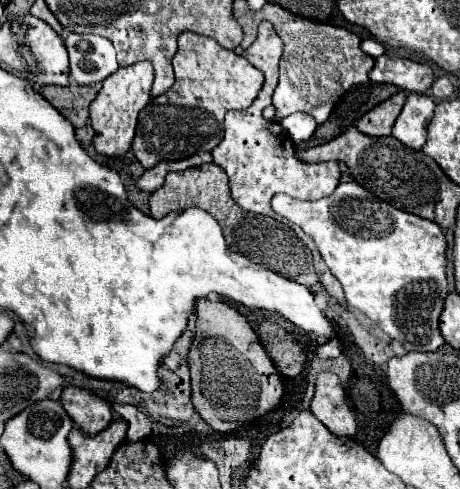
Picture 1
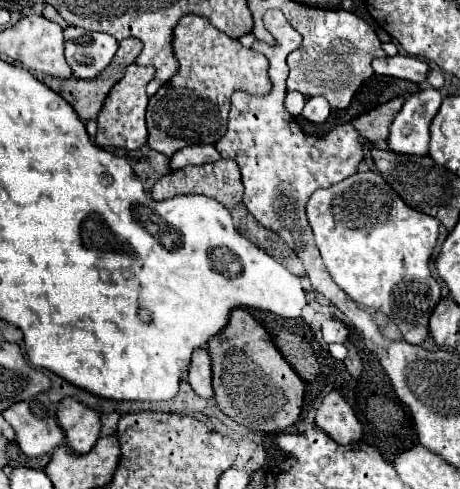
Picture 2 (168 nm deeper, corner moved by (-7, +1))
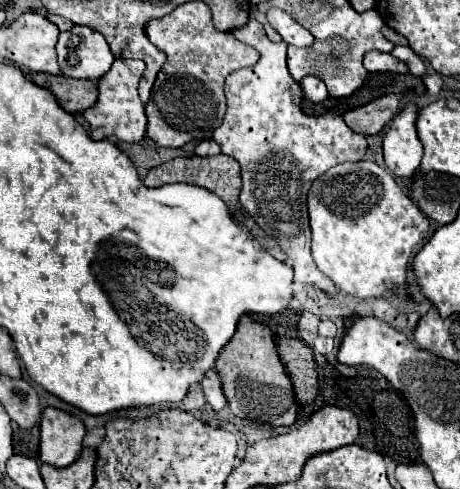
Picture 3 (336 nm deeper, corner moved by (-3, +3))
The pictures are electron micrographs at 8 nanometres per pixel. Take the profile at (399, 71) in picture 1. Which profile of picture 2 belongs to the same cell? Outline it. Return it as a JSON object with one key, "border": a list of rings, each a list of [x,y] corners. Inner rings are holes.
{"border":[[[397,54],[397,56],[385,56],[385,58],[373,60],[373,70],[375,74],[381,74],[381,76],[393,76],[393,78],[421,84],[429,74],[429,64],[415,56]]]}

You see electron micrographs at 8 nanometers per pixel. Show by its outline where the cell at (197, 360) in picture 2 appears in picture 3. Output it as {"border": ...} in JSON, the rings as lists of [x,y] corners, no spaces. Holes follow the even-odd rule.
{"border":[[[209,370],[205,374],[205,380],[201,382],[203,386],[203,394],[205,394],[205,400],[211,404],[211,408],[215,412],[219,412],[221,408],[225,408],[227,400],[225,400],[225,394],[221,390],[221,380],[219,380],[219,374],[215,370]]]}

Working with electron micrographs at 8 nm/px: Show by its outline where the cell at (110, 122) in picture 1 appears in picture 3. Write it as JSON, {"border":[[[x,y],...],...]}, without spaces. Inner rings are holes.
{"border":[[[117,58],[111,66],[111,70],[99,78],[99,98],[97,102],[83,112],[83,118],[89,122],[91,126],[90,137],[99,141],[109,136],[115,136],[123,142],[139,142],[145,136],[147,130],[147,118],[145,118],[145,106],[139,100],[137,94],[137,84],[139,78],[145,72],[145,64],[143,60],[125,60],[125,58]]]}

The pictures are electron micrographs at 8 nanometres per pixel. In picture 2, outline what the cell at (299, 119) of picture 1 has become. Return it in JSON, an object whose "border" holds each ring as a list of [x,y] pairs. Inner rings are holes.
{"border":[[[315,96],[315,98],[309,98],[309,100],[305,102],[305,108],[303,108],[301,116],[303,116],[305,120],[313,122],[313,124],[323,124],[323,122],[329,118],[329,112],[331,112],[331,108],[329,108],[327,100]]]}

